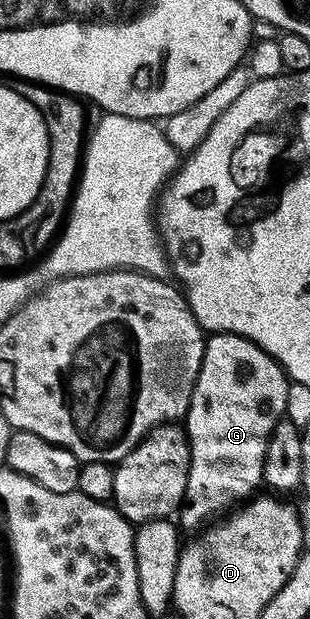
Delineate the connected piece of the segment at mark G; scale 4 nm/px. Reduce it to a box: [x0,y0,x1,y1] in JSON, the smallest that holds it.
[178,333,290,531]

